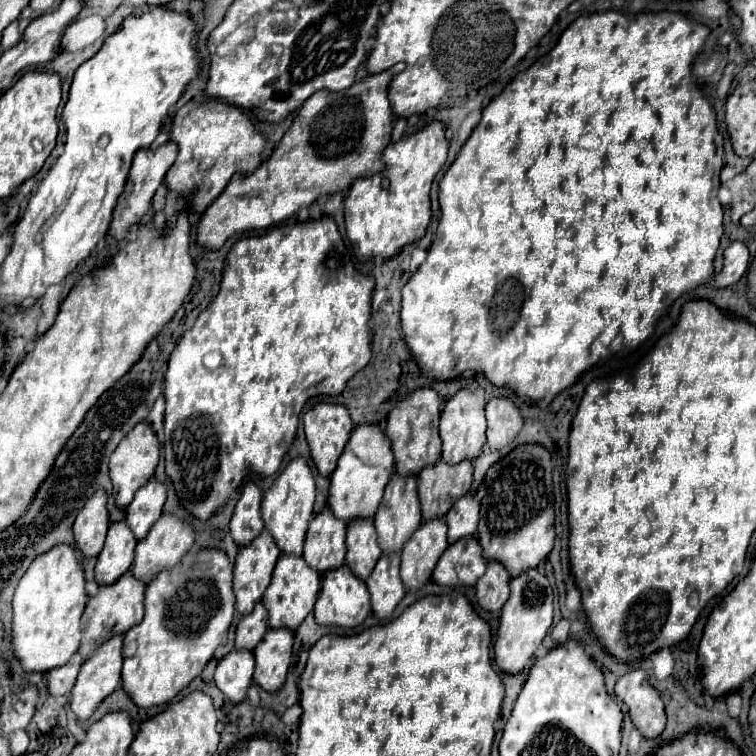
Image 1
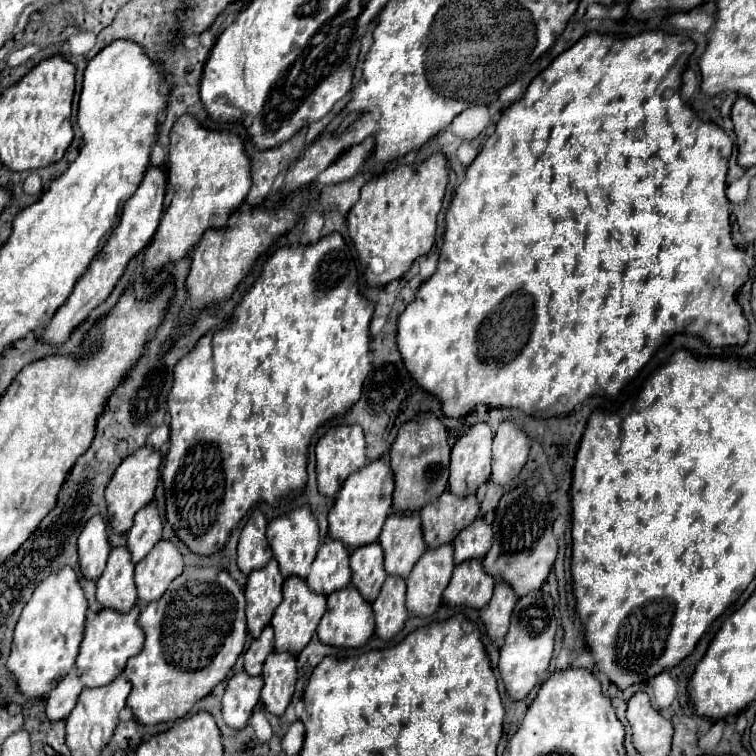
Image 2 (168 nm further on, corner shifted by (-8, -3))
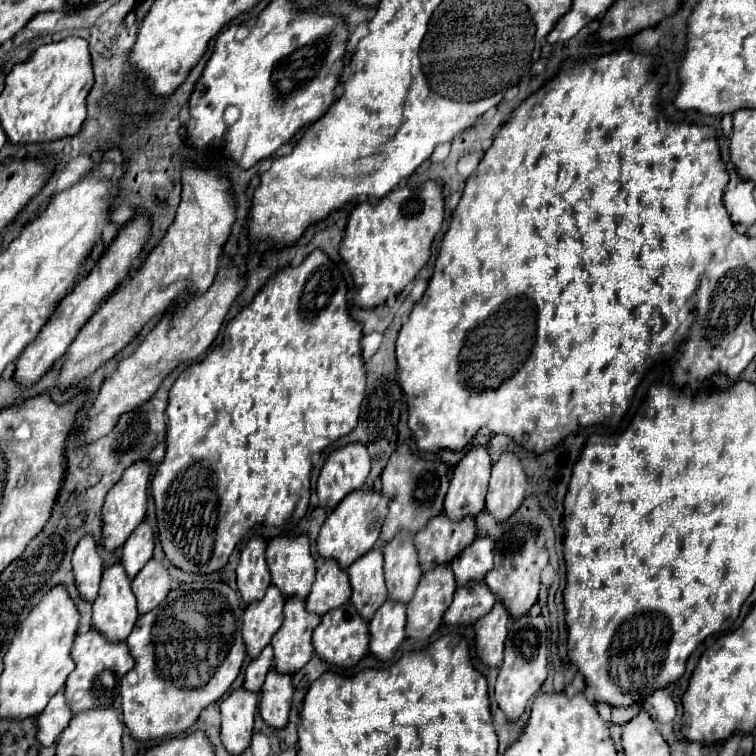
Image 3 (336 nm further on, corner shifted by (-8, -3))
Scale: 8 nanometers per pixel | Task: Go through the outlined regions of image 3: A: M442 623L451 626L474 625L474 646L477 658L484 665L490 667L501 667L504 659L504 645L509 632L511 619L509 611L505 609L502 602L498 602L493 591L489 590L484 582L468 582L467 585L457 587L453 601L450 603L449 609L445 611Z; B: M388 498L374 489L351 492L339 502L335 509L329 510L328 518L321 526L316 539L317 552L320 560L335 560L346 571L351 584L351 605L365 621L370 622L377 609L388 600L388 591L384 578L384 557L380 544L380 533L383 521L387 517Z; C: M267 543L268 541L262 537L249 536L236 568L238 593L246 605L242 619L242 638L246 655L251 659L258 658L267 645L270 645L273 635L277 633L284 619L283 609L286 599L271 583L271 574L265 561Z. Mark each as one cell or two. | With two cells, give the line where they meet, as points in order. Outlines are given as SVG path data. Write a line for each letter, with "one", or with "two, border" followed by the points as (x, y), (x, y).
A: two, border (497, 600), (489, 611), (473, 624)
B: two, border (379, 545), (374, 546), (358, 557), (346, 570)
C: two, border (272, 585), (264, 592), (260, 599), (246, 605)

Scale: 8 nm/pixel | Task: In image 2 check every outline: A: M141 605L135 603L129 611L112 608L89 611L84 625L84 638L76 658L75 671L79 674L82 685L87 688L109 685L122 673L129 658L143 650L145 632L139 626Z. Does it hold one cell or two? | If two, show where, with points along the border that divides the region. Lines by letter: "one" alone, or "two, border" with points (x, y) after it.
A: one

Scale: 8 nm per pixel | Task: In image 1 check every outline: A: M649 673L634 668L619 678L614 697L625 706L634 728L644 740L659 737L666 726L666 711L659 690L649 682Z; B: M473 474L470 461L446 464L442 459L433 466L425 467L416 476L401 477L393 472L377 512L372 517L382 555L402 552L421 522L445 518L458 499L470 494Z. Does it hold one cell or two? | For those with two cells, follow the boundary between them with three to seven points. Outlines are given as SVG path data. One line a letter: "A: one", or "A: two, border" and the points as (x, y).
A: one
B: two, border (416, 476), (416, 491), (422, 521)

